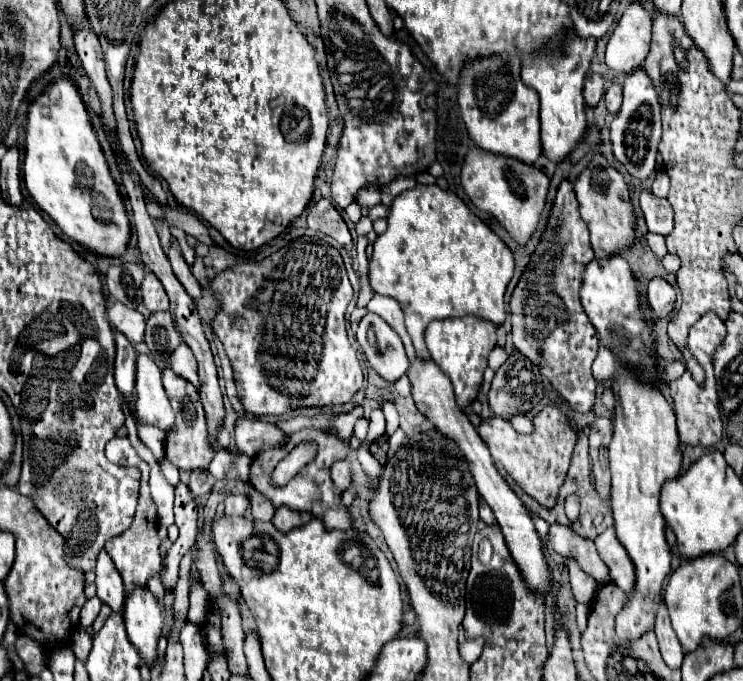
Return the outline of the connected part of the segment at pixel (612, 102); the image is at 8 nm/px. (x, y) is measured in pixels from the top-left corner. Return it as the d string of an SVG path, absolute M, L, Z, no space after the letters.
M615 82L607 88L607 94L605 94L605 106L611 114L615 114L619 108L621 108L621 98L623 98L623 92L621 92L621 86Z

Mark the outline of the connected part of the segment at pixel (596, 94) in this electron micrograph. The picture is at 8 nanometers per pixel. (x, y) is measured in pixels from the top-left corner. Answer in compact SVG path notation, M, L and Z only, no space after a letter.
M591 74L591 76L585 80L585 86L583 86L585 102L587 102L589 106L597 106L601 94L603 94L603 76L601 76L601 74Z

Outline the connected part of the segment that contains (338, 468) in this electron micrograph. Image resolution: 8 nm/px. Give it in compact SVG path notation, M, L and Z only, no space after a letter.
M336 462L331 468L331 478L335 482L337 488L341 490L347 490L349 484L351 484L351 470L349 470L349 464L347 462L339 463Z

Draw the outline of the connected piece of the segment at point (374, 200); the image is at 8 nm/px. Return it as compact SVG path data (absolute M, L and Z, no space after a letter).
M365 186L361 188L361 192L357 194L357 200L355 200L361 208L371 208L371 206L377 206L381 202L379 198L379 188L375 186Z

